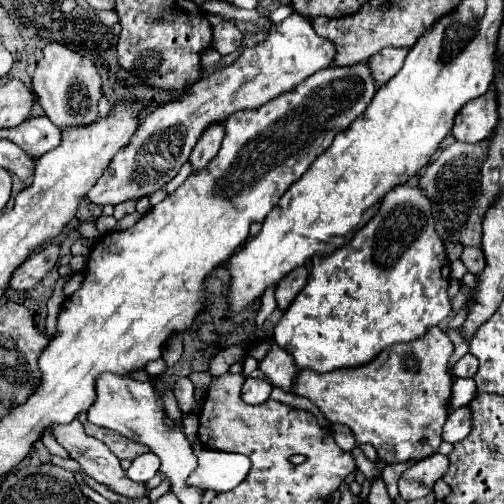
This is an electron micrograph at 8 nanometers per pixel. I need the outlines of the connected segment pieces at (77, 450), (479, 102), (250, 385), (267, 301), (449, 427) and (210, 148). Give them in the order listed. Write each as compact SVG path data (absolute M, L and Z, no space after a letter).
M72 420L70 424L52 424L52 426L50 426L50 434L52 434L52 436L56 438L56 442L70 454L70 458L76 460L76 462L82 466L82 470L84 470L88 476L92 476L94 480L98 480L100 484L106 484L110 490L114 490L114 492L118 492L118 494L122 494L122 496L128 496L128 498L142 498L142 496L148 494L146 488L144 488L144 484L132 482L132 480L126 476L126 472L122 470L118 458L108 450L106 444L102 444L100 440L96 440L96 438L92 438L92 436L88 436L88 434L84 432L84 426L80 424L80 420Z
M490 88L484 96L474 98L470 104L462 106L458 120L454 120L452 136L460 142L482 142L494 132L496 122L496 90Z
M246 378L242 386L242 400L246 404L262 404L270 398L272 384L262 378Z
M268 288L260 298L260 309L256 316L256 324L263 324L267 315L270 315L277 307L275 299L275 288Z
M462 406L462 408L454 410L454 412L448 416L448 420L446 420L446 424L444 424L444 430L442 430L442 440L454 444L454 442L462 440L464 436L468 436L470 428L472 428L470 410L468 410L466 406Z
M214 124L206 130L206 134L202 134L202 140L198 140L198 144L194 146L194 152L190 154L190 164L192 164L192 172L200 172L202 168L206 168L206 162L210 162L222 144L224 138L224 124Z

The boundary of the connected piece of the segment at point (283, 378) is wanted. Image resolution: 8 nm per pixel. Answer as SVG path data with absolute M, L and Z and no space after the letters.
M274 343L267 355L258 363L258 367L274 386L290 392L292 388L290 384L294 382L296 368L293 357L288 352Z

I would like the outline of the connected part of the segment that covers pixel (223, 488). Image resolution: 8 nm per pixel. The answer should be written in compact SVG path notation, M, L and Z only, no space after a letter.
M204 448L198 454L198 468L190 474L190 484L202 490L214 490L216 494L232 490L240 484L250 470L250 460L242 454L220 452Z

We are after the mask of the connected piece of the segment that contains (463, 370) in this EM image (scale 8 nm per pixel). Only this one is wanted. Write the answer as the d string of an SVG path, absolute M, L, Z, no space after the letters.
M466 354L464 358L460 358L454 366L456 378L472 378L476 372L478 372L478 360L472 354Z

